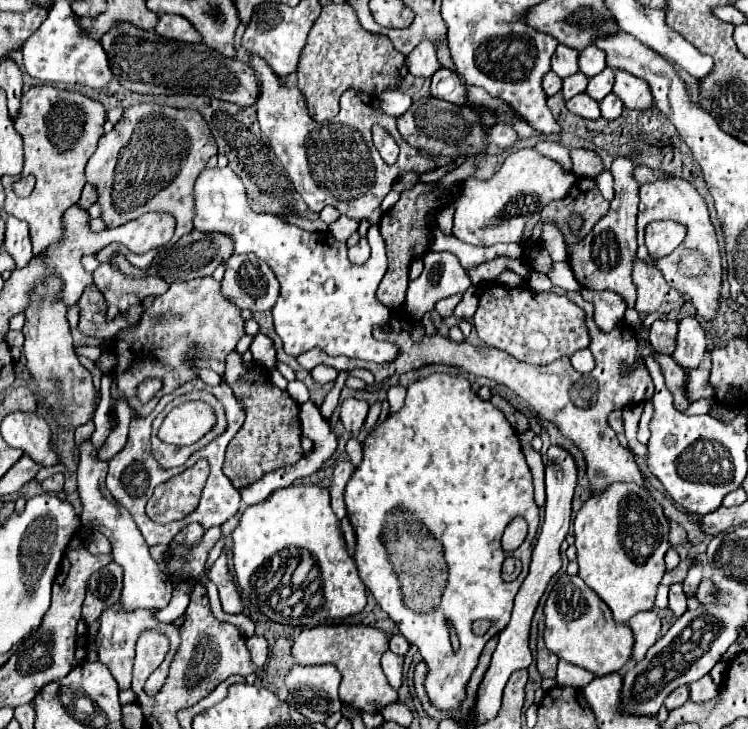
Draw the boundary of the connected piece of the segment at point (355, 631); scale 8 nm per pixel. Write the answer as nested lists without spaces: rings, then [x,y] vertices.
[[[323,624],[323,626],[315,626],[315,628],[305,628],[291,646],[291,656],[297,664],[301,666],[309,666],[309,664],[333,664],[337,666],[337,670],[341,672],[341,683],[339,686],[339,697],[343,704],[355,706],[357,710],[363,712],[379,712],[381,708],[385,708],[387,704],[397,700],[397,690],[391,688],[391,684],[387,682],[383,670],[381,670],[381,656],[387,650],[387,636],[371,626],[361,626],[361,624]]]

